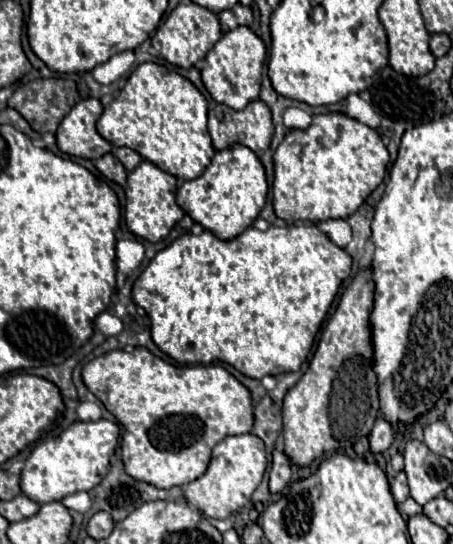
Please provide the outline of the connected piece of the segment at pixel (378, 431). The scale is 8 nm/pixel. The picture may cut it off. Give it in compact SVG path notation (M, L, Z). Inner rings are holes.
M377 418L371 434L369 434L369 440L371 440L371 452L383 452L387 450L393 440L395 440L395 428L391 422L387 422L385 418Z

